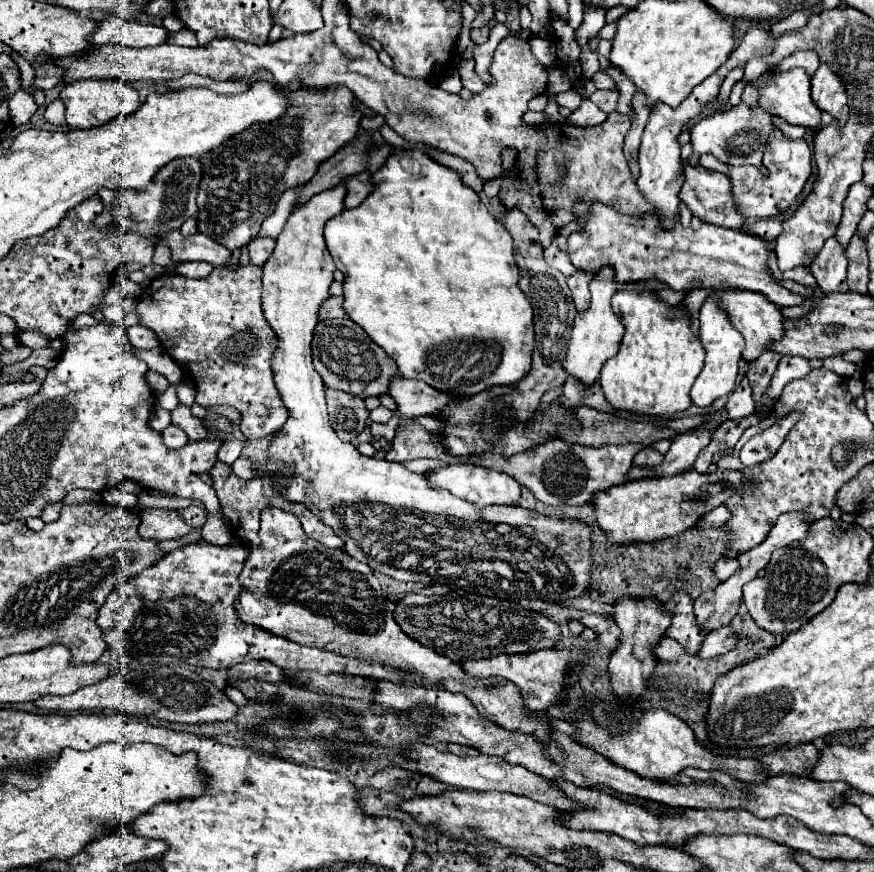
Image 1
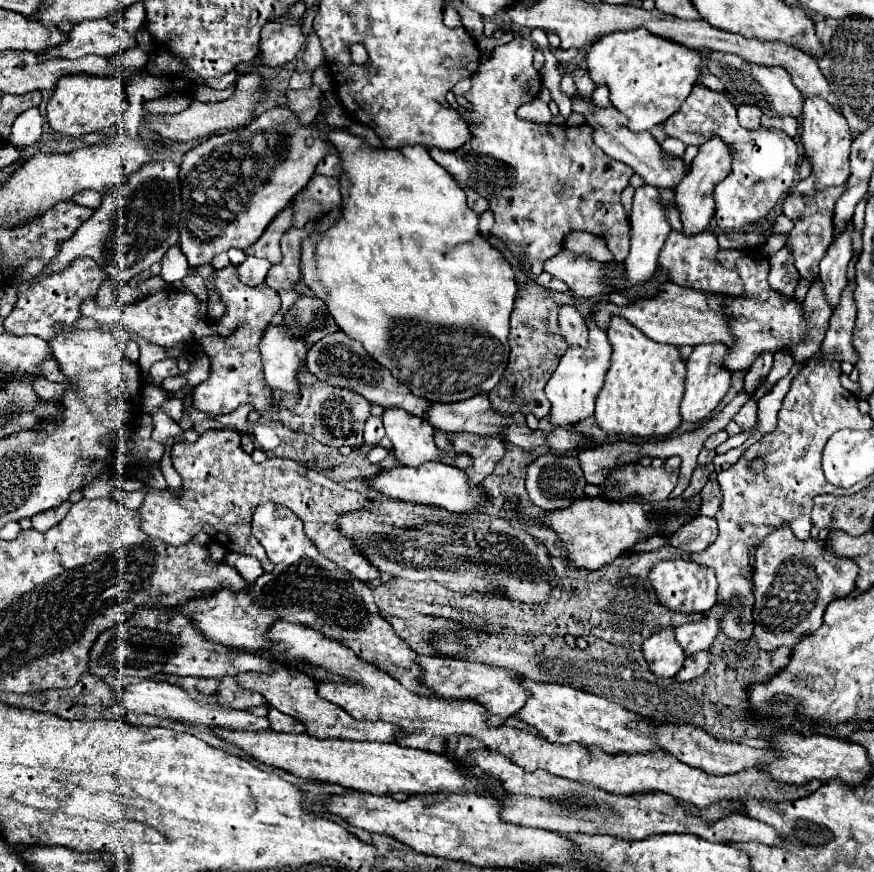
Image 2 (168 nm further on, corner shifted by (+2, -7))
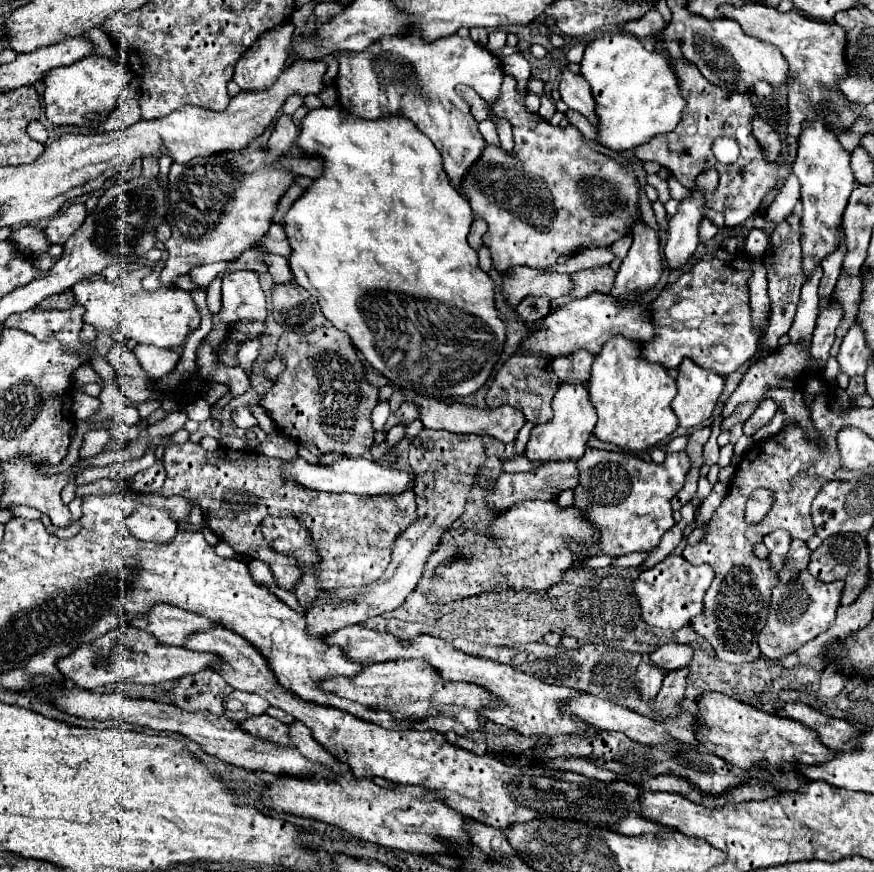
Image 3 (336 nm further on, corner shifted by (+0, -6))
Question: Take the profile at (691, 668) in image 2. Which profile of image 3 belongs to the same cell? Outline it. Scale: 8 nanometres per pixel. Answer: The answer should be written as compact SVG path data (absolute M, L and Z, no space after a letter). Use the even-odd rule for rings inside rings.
M675 670L669 672L663 680L663 686L655 698L655 702L651 704L651 708L663 716L663 718L673 718L681 712L681 702L685 696L685 678L687 678L687 670Z

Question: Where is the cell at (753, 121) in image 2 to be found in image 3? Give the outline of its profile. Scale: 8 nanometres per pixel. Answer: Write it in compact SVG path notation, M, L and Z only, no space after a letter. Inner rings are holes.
M761 116L753 118L753 136L757 138L763 154L767 156L767 160L779 162L779 154L781 154L781 138L779 132Z

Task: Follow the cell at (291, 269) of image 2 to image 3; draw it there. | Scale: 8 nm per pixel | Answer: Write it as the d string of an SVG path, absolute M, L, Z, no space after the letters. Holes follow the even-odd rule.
M271 224L267 234L257 242L257 248L271 252L271 254L279 254L281 256L289 256L289 244L287 244L287 236L283 236L283 226L281 224Z

